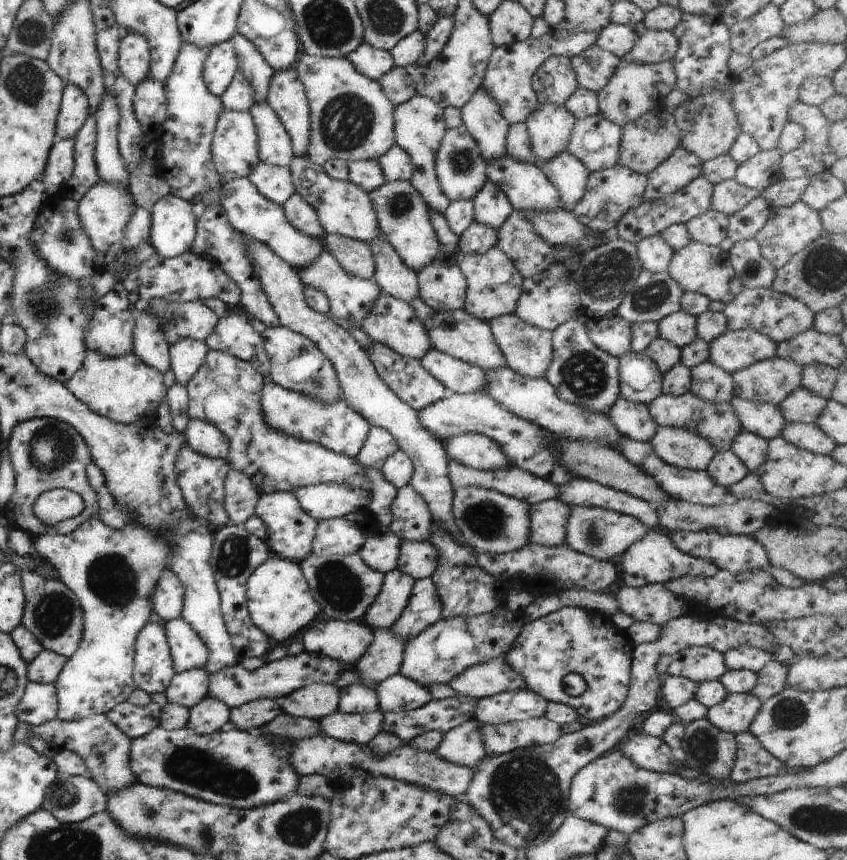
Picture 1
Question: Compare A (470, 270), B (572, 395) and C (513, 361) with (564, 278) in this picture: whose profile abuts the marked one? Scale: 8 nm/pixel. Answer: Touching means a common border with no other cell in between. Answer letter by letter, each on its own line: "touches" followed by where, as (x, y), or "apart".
A: touches (518, 296)
B: touches (562, 323)
C: touches (529, 324)

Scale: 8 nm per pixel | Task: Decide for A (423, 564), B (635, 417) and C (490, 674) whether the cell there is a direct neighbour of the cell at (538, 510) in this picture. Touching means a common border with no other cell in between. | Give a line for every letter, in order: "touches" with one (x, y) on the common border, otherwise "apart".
A: apart
B: apart
C: apart

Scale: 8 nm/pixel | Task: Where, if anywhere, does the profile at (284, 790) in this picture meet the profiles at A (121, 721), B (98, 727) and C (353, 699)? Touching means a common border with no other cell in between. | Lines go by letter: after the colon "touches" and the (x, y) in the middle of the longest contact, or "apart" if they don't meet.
A: touches (144, 734)
B: touches (128, 762)
C: apart

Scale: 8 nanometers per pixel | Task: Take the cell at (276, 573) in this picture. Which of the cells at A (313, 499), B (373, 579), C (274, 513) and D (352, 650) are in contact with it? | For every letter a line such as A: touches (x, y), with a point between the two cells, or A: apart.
A: apart
B: touches (308, 589)
C: touches (287, 558)
D: touches (310, 622)

